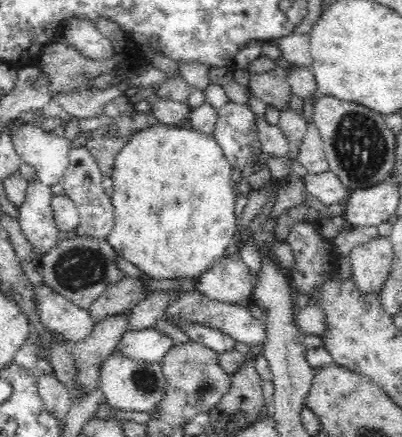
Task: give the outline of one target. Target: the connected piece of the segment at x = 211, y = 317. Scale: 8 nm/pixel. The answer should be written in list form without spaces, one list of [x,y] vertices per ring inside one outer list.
[[[200,291],[195,292],[180,292],[177,297],[174,297],[165,308],[163,319],[168,324],[180,327],[186,324],[202,324],[204,326],[220,330],[236,339],[238,342],[248,345],[261,345],[265,339],[265,321],[254,317],[247,304],[230,304],[220,302],[208,298]]]

